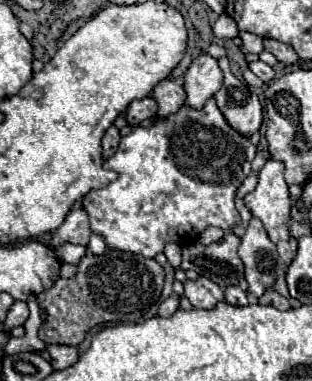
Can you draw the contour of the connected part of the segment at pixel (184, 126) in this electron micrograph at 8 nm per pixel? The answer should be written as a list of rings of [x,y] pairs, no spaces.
[[[210,98],[200,110],[182,106],[176,114],[158,118],[148,128],[138,126],[120,140],[118,152],[104,162],[104,168],[116,170],[118,178],[100,190],[90,190],[84,196],[84,210],[90,216],[90,228],[92,232],[102,234],[110,248],[134,252],[144,258],[154,258],[160,254],[166,242],[188,246],[196,242],[198,234],[210,226],[228,232],[240,224],[240,214],[234,206],[234,198],[236,190],[250,174],[254,156],[256,146],[248,136],[242,136],[240,132],[232,130],[232,126],[228,126],[228,120],[216,106],[214,98]]]

